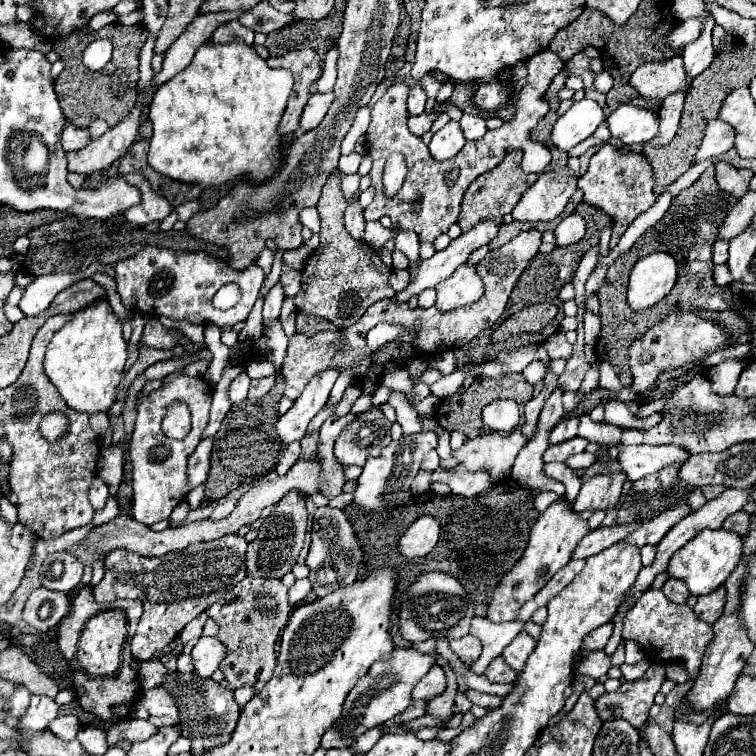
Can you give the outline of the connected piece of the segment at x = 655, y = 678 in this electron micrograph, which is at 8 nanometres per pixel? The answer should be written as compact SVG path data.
M650 663L646 675L638 681L626 681L618 691L606 693L596 701L596 711L602 721L626 719L632 727L640 729L648 721L648 709L654 705L654 695L666 679L664 663Z

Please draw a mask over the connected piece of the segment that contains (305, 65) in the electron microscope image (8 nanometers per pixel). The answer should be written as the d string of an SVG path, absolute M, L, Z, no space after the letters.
M302 49L302 51L288 51L282 57L270 57L268 65L290 69L294 75L294 89L280 123L280 133L290 135L298 129L302 109L310 97L310 85L318 81L322 75L322 61L312 49Z

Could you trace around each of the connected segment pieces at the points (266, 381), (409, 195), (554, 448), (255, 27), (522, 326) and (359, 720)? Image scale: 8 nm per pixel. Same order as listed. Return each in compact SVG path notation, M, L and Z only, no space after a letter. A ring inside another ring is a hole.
M276 377L254 379L254 381L252 381L252 385L250 385L250 393L248 393L248 399L250 399L250 401L256 401L256 399L264 397L264 395L266 395L266 393L272 389L272 385L274 385L274 379L276 379Z
M540 51L534 57L526 61L528 65L528 83L518 93L516 101L516 115L512 121L506 121L500 129L488 131L478 141L468 141L466 147L448 161L436 161L432 159L428 147L422 143L420 137L410 133L407 120L407 97L409 86L405 83L396 83L386 89L382 99L372 107L376 113L372 115L372 127L366 131L366 147L372 155L372 187L374 187L374 201L364 211L366 221L378 221L380 217L388 215L392 223L396 223L402 231L414 231L420 239L420 243L434 243L434 239L448 231L452 223L458 221L460 215L460 203L468 189L468 185L480 177L482 173L494 169L508 151L524 149L530 143L530 133L538 125L538 121L548 113L550 105L546 99L546 91L552 83L552 79L562 71L564 61L556 57L552 51ZM390 153L404 153L408 163L408 177L400 189L400 193L394 199L386 199L382 191L382 169L386 163L386 157Z
M574 437L574 439L562 441L562 443L550 445L548 451L544 453L544 461L546 463L550 463L550 461L566 461L570 455L582 453L586 449L586 445L588 445L588 441L584 441L582 437Z
M262 1L254 9L242 13L238 21L256 33L272 33L272 31L278 31L278 29L286 27L288 23L292 23L294 15L292 13L284 15L284 13L276 11L270 3Z
M538 303L538 305L526 307L520 313L514 313L512 317L508 317L494 331L492 342L506 341L508 337L524 331L540 331L544 325L548 325L556 317L556 313L558 313L558 307L552 303Z
M396 647L386 661L376 661L372 669L356 683L356 687L346 697L344 709L340 719L328 729L322 737L324 749L344 749L350 747L362 733L372 727L382 725L384 721L400 715L412 703L412 689L414 685L436 665L434 653L420 653L414 647Z

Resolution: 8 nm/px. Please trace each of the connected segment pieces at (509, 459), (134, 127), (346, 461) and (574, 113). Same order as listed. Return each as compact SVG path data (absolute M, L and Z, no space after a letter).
M514 429L508 435L488 433L480 435L472 441L466 441L462 449L454 451L454 457L460 461L458 471L488 471L494 479L502 479L512 471L514 459L520 449L528 443L528 439Z
M138 97L136 107L130 111L128 119L124 119L116 127L110 127L102 137L94 139L84 149L66 153L68 171L92 175L96 171L108 169L116 159L120 159L138 135L138 125L140 125L138 119L142 113L140 107L142 107L142 97Z
M382 411L358 413L358 417L338 435L334 455L342 465L364 465L372 455L378 455L384 445L390 445L390 421Z
M582 99L574 103L572 109L562 117L558 117L552 129L552 145L562 151L570 151L572 147L588 139L604 121L606 115L602 107L592 99Z

